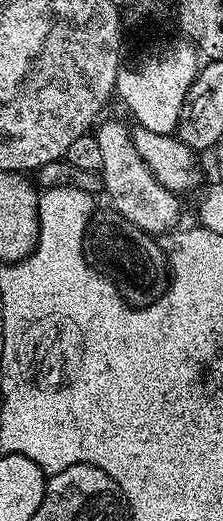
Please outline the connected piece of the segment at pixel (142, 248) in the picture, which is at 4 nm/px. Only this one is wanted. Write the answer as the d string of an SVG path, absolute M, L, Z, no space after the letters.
M115 212L101 214L89 225L83 240L83 253L91 263L108 276L118 287L119 295L130 307L150 305L163 295L168 287L168 260L151 233L133 226Z

